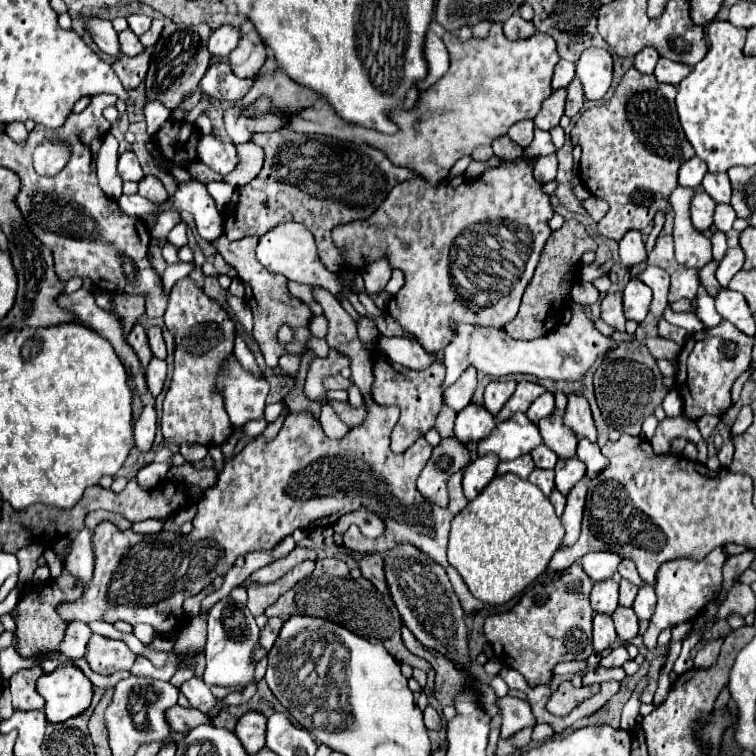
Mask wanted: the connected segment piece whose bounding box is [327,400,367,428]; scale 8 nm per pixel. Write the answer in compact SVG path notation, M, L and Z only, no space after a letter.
M327 400L327 402L333 407L339 418L347 424L349 428L353 428L361 424L367 416L364 406L353 408L349 403L337 400Z

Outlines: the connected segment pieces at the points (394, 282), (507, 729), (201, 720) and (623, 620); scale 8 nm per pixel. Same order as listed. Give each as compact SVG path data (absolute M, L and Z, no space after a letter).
M393 270L393 276L391 276L391 280L389 280L389 284L387 284L387 294L389 296L395 296L398 291L403 287L405 283L405 278L403 278L403 272L401 270Z
M505 696L505 698L499 698L499 708L501 708L501 718L503 718L501 738L511 738L521 728L537 724L527 700Z
M181 706L169 708L167 720L169 720L173 732L189 732L191 728L197 728L199 724L211 724L207 714L203 714L195 708L181 708Z
M617 606L615 614L613 614L613 622L615 622L615 628L617 628L617 636L625 642L629 642L631 638L637 636L637 630L639 630L639 620L633 612L633 608L623 608L623 606Z

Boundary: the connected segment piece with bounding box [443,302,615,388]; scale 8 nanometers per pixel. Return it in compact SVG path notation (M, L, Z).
M574 302L571 306L573 318L569 324L559 324L555 332L535 340L515 340L507 332L485 326L471 324L451 324L455 332L451 344L445 348L443 364L447 366L447 378L443 388L451 386L469 366L477 370L501 378L507 374L533 374L537 378L553 378L553 380L581 380L583 374L593 366L597 356L609 352L615 342L609 336L603 336L593 322L587 318L581 304Z

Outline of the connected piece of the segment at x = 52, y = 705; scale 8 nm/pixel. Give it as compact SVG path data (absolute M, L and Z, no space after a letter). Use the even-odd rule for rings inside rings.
M63 664L37 680L37 692L45 698L47 722L63 722L85 712L91 704L91 682L73 664Z

